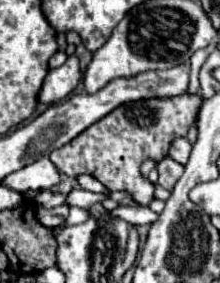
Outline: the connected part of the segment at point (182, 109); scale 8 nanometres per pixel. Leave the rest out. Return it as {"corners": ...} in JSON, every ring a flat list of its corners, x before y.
{"corners":[[184,93,166,99,154,97,130,101,102,117,102,121,90,125,90,129,74,137,74,141,66,143,60,149,54,149,50,153,50,161,68,177,88,173,104,183,110,191,130,191,134,201,146,207,154,199,154,185,140,175,140,165,146,159,152,159,154,163,162,161,168,155,170,143,176,137,186,137,188,129,196,125,202,103,204,99,198,93]]}

